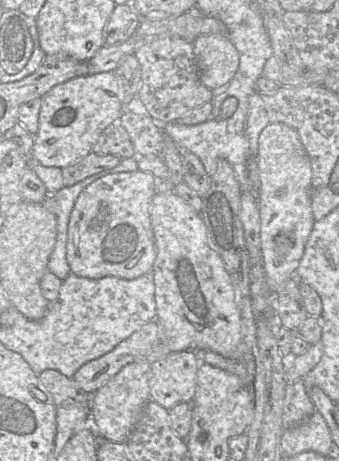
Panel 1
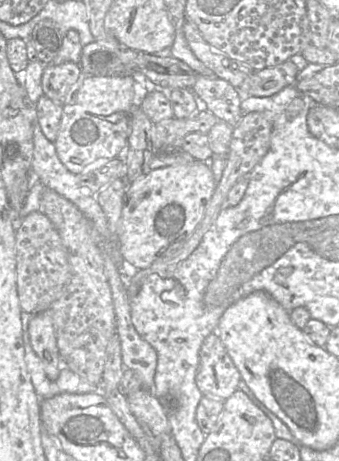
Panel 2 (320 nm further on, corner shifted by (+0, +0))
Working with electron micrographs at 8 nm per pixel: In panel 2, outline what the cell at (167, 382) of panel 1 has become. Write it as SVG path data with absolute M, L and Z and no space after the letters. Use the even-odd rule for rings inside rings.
M210 334L204 339L199 358L196 384L204 397L227 399L239 389L241 374L219 337Z

